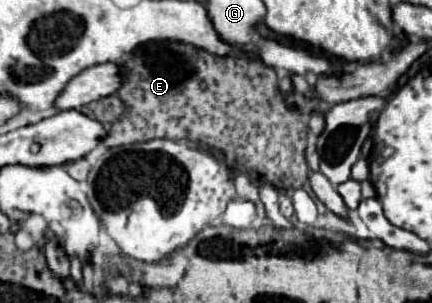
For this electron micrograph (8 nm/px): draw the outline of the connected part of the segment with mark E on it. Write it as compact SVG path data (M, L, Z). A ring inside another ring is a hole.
M180 41L166 43L146 43L138 47L124 63L124 85L118 91L118 97L128 105L128 111L112 123L114 127L108 131L104 143L108 147L128 145L136 141L150 139L170 139L180 141L188 139L192 143L210 145L226 155L228 163L236 161L236 171L248 175L250 183L262 187L264 183L272 183L278 189L300 189L308 179L308 165L304 159L306 149L306 133L308 127L302 121L302 115L296 109L286 105L286 95L292 91L290 77L278 81L278 75L268 65L262 65L258 57L242 57L242 55L226 55L218 57L204 49L198 49ZM254 133L262 133L262 139L254 141Z

